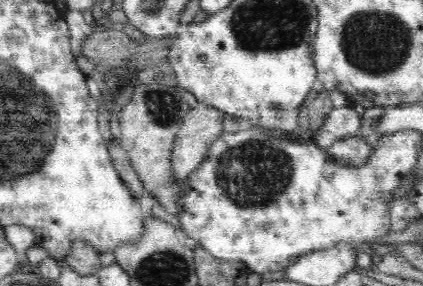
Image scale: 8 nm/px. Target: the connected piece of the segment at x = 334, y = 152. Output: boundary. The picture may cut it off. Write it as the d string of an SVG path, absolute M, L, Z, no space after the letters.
M352 136L336 140L326 154L336 162L347 166L361 166L369 160L372 146L361 136Z

